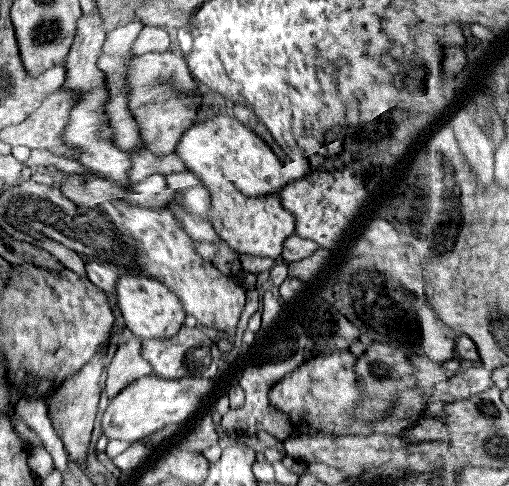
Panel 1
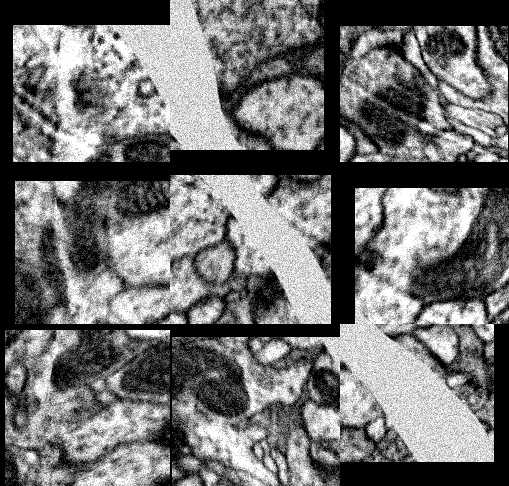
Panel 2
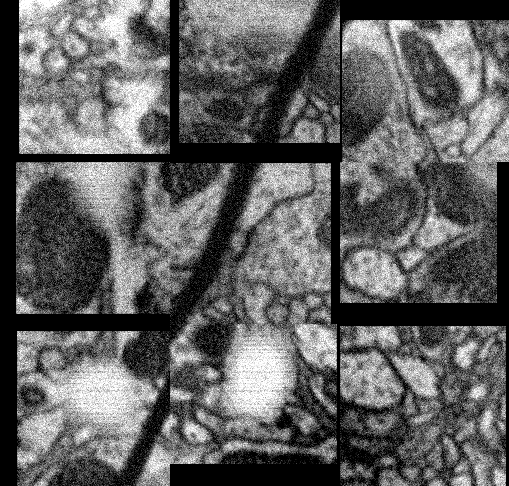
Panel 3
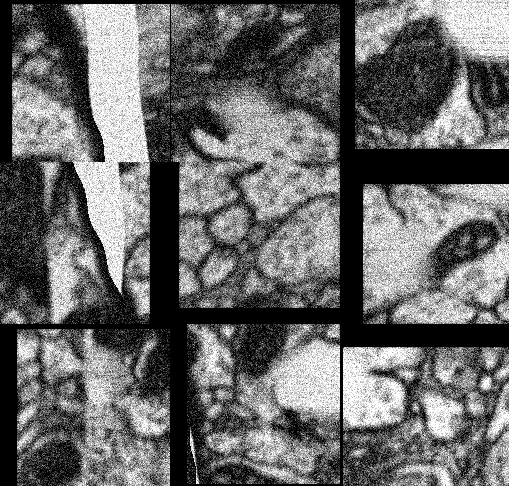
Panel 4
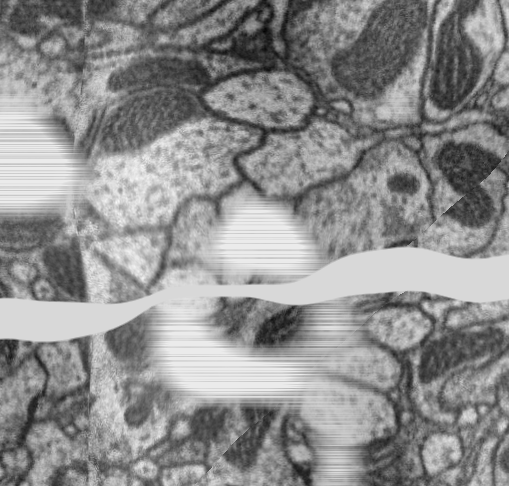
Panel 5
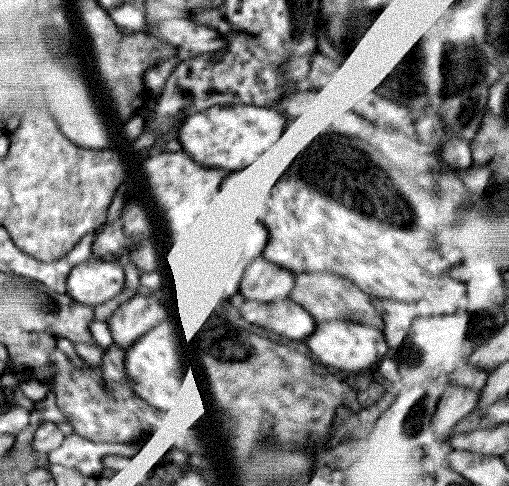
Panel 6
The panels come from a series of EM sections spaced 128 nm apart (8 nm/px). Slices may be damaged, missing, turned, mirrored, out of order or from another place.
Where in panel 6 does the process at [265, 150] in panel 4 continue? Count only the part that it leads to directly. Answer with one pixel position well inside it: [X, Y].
[231, 137]

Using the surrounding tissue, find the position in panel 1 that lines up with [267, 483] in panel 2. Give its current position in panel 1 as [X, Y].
[223, 428]

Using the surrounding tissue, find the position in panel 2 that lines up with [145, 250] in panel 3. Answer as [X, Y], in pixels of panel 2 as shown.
[98, 285]

